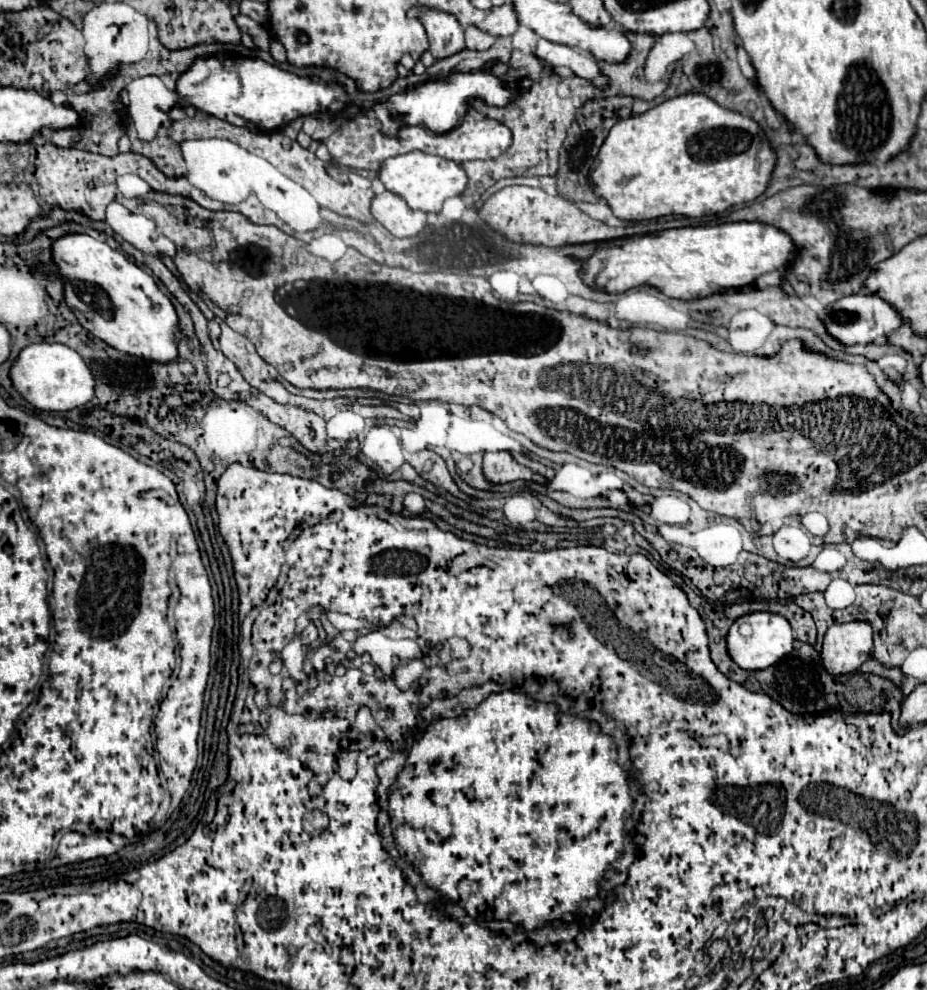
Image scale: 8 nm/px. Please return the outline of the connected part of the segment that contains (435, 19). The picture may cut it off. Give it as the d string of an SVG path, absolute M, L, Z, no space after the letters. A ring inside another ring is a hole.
M417 5L417 7L411 7L407 15L419 19L421 25L425 27L427 39L429 39L429 51L433 53L435 59L449 57L465 49L463 25L457 21L453 13Z

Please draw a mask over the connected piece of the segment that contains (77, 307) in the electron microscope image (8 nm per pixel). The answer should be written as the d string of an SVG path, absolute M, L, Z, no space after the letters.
M65 235L57 239L53 243L53 261L65 279L65 301L89 333L133 357L155 363L177 359L177 343L181 341L179 319L173 303L161 293L149 273L123 253L89 235Z

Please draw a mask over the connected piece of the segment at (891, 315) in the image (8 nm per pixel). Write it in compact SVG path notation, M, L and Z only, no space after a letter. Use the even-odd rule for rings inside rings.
M869 293L849 295L849 297L843 297L827 307L823 307L819 311L819 319L825 323L829 335L833 335L835 339L839 339L845 345L877 341L879 337L893 333L895 329L899 329L905 323L901 313L891 303L887 303L879 295L869 295Z

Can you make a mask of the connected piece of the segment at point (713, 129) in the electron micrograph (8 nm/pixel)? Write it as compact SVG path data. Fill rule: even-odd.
M701 93L673 97L643 115L621 119L609 131L597 159L591 167L591 183L599 197L607 199L613 213L625 221L647 221L665 215L717 215L733 205L755 201L773 179L777 153L763 139L755 119L729 111Z

